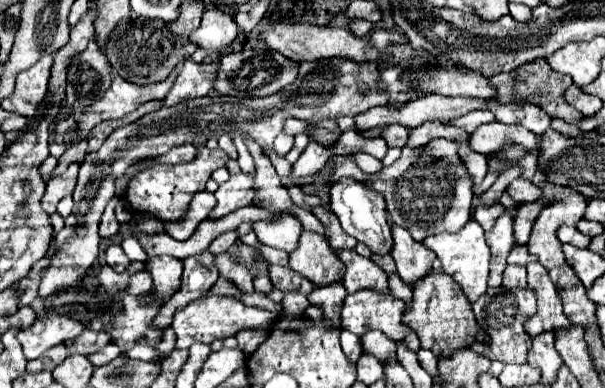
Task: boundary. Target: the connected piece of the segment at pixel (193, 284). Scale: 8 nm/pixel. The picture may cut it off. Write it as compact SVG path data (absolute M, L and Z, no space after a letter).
M205 250L203 254L183 258L183 276L181 276L181 288L169 298L169 302L161 308L157 314L157 320L153 320L153 326L167 328L173 320L173 314L177 308L183 308L195 298L207 296L209 288L219 278L219 270L215 266L215 256Z

